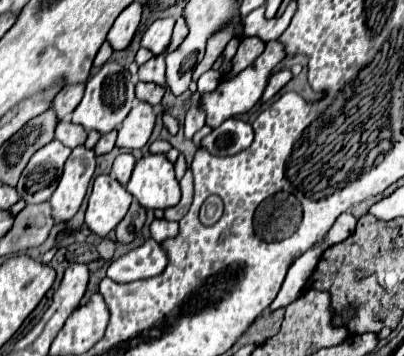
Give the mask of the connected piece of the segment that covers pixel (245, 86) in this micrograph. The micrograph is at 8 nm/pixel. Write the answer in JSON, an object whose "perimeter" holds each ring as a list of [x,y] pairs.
{"perimeter":[[[272,41],[266,45],[264,53],[248,67],[244,69],[240,75],[236,75],[234,79],[226,81],[226,83],[220,83],[216,91],[212,93],[206,93],[202,95],[202,109],[206,111],[206,125],[208,127],[218,127],[222,125],[226,119],[230,117],[236,117],[236,115],[242,115],[242,113],[248,113],[256,103],[258,99],[262,97],[262,91],[268,83],[268,77],[272,73],[272,69],[286,57],[286,51],[284,51],[284,45],[280,41]]]}

